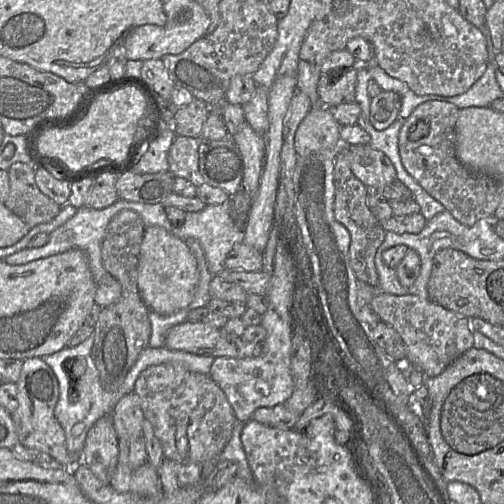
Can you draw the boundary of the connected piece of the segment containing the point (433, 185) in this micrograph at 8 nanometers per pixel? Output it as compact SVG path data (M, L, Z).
M432 100L420 104L404 121L398 140L399 154L409 175L461 224L471 227L477 221L494 216L500 200L499 182L466 169L456 156L455 125L459 109L450 102Z

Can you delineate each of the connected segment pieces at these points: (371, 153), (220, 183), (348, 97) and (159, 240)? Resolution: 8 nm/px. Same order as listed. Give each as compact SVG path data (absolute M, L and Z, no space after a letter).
M370 144L345 146L353 174L368 188L382 188L398 180L390 159Z
M231 138L199 140L199 171L204 182L234 196L241 190L244 173L244 161L237 145Z
M355 67L351 69L344 69L342 74L338 78L332 77L332 74L335 73L332 72L331 75L329 75L330 71L328 73L323 73L320 75L317 85L317 93L320 99L320 102L325 107L333 107L336 105L339 105L341 103L354 103L355 102L355 89L357 85L357 70Z
M145 227L138 259L137 288L149 310L162 315L180 311L193 300L198 282L197 261L186 241L162 227Z

